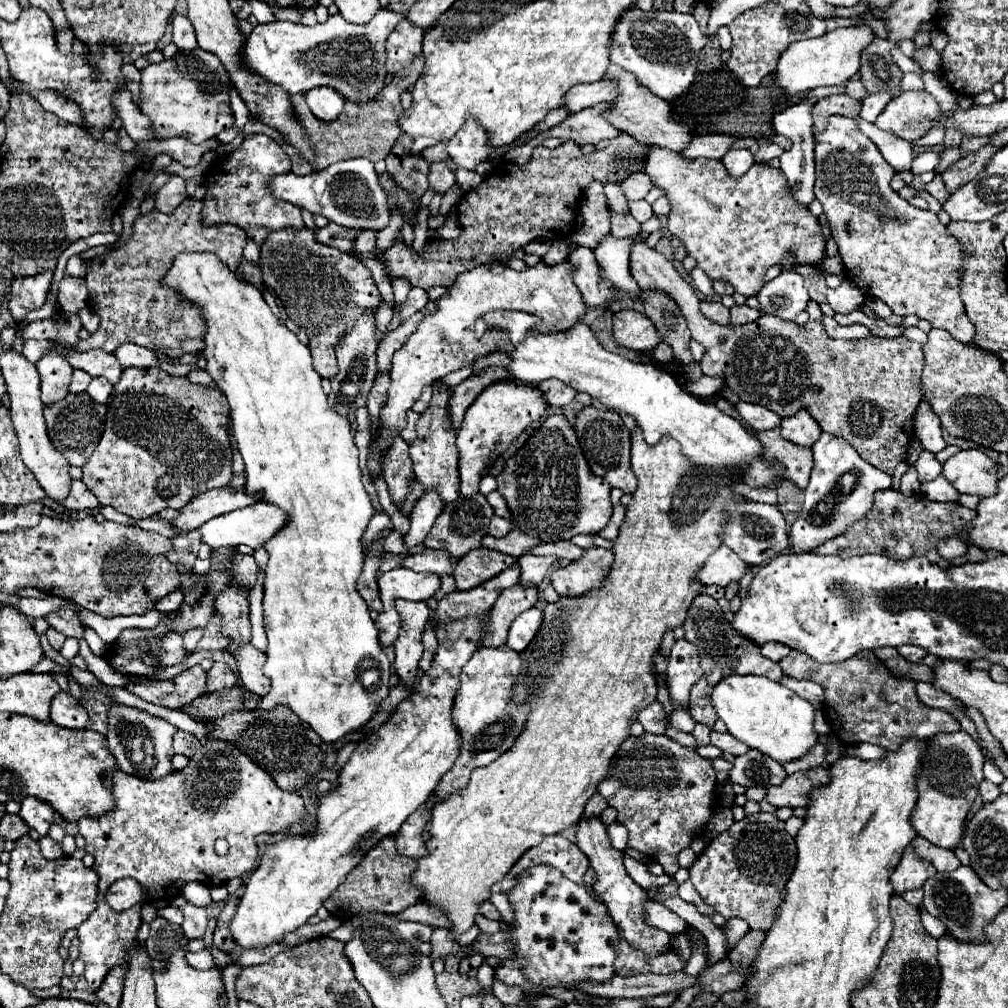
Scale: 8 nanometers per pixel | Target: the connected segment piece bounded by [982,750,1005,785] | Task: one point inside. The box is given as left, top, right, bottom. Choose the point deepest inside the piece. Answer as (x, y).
(992, 773)

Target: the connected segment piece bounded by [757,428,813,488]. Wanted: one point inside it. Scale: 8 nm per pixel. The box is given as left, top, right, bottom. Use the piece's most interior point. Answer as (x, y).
(798, 461)

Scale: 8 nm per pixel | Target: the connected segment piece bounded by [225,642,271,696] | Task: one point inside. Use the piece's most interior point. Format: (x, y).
(250, 661)

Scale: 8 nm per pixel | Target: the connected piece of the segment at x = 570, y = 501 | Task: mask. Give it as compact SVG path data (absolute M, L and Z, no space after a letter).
M553 414L545 418L543 426L537 428L533 436L517 450L517 454L513 454L505 462L503 472L497 476L497 490L509 506L513 526L525 530L525 534L535 534L535 538L539 538L541 542L569 540L575 534L597 534L609 524L613 514L613 504L609 498L611 486L605 478L591 474L591 468L587 466L587 460L581 452L577 434L563 414Z

